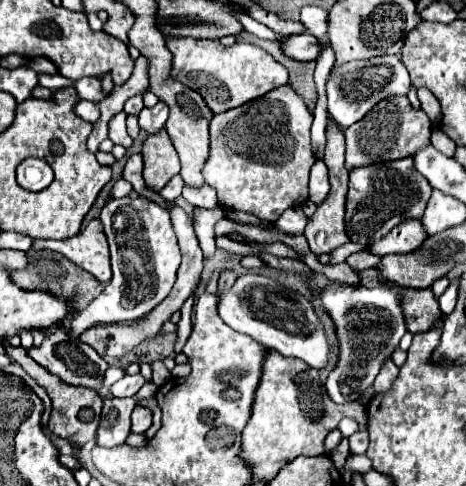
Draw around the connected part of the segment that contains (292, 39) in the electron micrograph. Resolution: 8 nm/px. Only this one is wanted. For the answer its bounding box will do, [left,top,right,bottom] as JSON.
[281,34,321,62]

